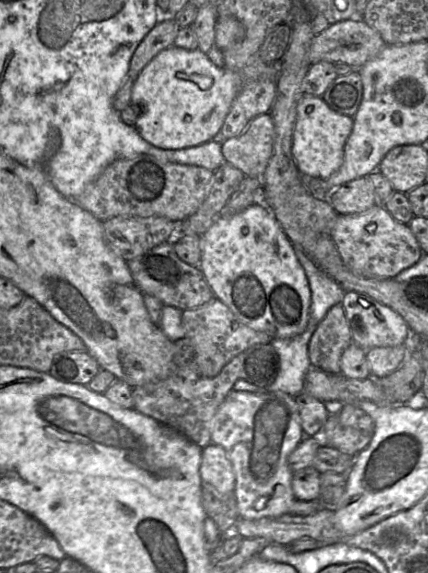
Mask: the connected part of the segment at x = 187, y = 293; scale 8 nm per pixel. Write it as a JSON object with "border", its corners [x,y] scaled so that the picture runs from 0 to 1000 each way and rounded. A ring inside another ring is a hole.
{"border":[[[388,421],[357,431],[339,443],[297,455],[297,461],[334,515],[355,515],[383,532],[430,543],[467,536],[502,520],[465,464],[425,455],[411,443],[402,421]]]}

